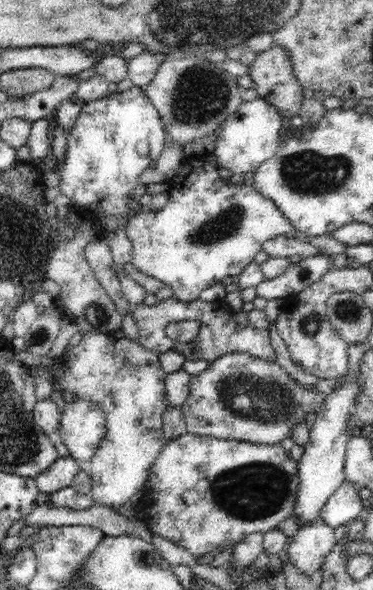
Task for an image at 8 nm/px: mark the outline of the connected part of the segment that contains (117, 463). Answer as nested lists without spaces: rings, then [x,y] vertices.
[[[82,332],[82,339],[71,351],[67,351],[64,363],[68,363],[68,371],[64,377],[58,377],[58,383],[64,391],[76,393],[78,399],[96,402],[104,408],[105,437],[100,447],[95,451],[92,459],[85,464],[93,480],[89,495],[97,506],[120,507],[130,501],[130,498],[142,491],[151,465],[156,456],[167,442],[163,436],[163,413],[169,406],[165,394],[164,378],[167,373],[163,371],[160,354],[146,350],[138,342],[138,361],[122,361],[114,363],[114,343],[108,334],[98,332]]]

